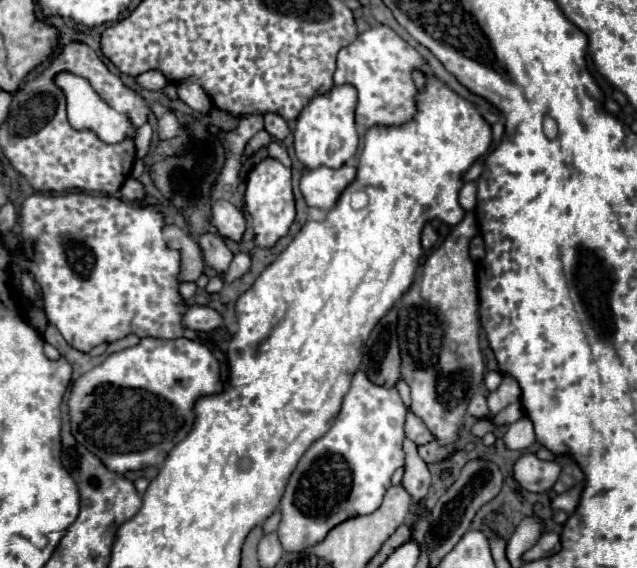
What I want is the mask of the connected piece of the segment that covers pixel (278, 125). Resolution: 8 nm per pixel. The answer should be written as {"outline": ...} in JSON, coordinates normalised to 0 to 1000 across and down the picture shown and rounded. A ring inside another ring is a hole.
{"outline":[[[418,202],[414,206],[414,231],[421,231],[433,248],[446,248],[455,234],[452,217],[436,202]]]}

